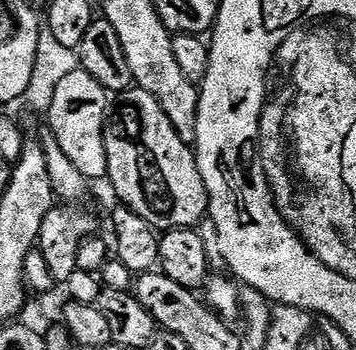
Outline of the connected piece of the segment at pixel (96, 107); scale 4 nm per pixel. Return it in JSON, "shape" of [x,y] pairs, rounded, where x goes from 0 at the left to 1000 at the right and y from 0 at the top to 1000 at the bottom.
{"shape":[[[219,194],[166,234],[132,317],[132,360],[149,374],[154,400],[166,400],[166,423],[188,434],[199,469],[211,469],[211,480],[222,480],[222,491],[233,491],[233,503],[253,514],[292,511],[306,494],[295,431],[295,340],[309,303],[309,271],[284,249],[278,229],[256,229],[239,200]]]}

